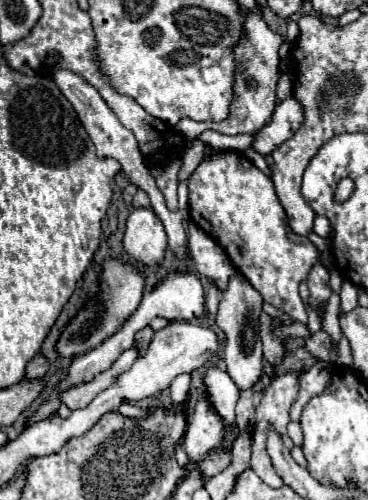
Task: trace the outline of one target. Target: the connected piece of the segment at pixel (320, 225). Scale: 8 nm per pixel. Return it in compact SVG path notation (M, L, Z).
M316 216L316 220L314 220L314 232L316 232L318 236L322 236L322 238L332 236L332 224L328 222L328 218Z

